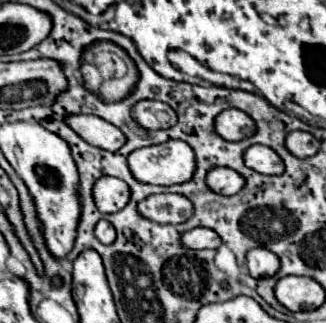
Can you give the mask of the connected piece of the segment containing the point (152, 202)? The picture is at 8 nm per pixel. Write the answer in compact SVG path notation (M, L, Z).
M152 194L138 202L138 212L158 224L180 224L192 216L192 204L180 194Z

